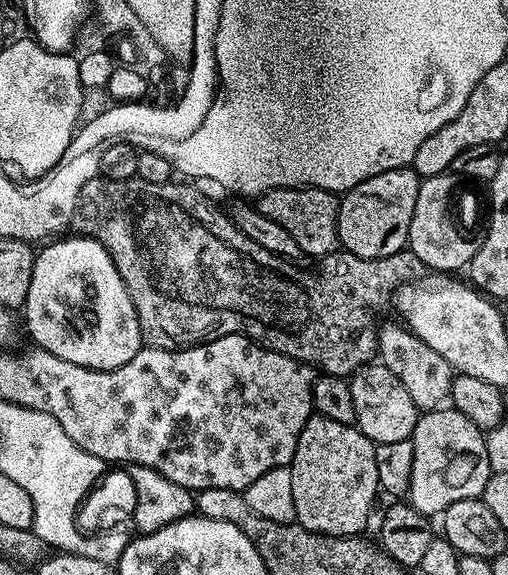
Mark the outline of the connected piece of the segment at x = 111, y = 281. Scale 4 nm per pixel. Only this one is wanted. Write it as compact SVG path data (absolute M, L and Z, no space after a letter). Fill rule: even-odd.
M78 236L67 237L64 241L52 240L42 246L43 250L40 248L36 252L33 283L29 283L29 295L25 306L27 329L35 340L32 342L38 348L49 351L69 363L77 363L86 369L116 369L129 363L129 359L133 359L133 355L137 355L143 345L137 311L105 247L92 237Z

